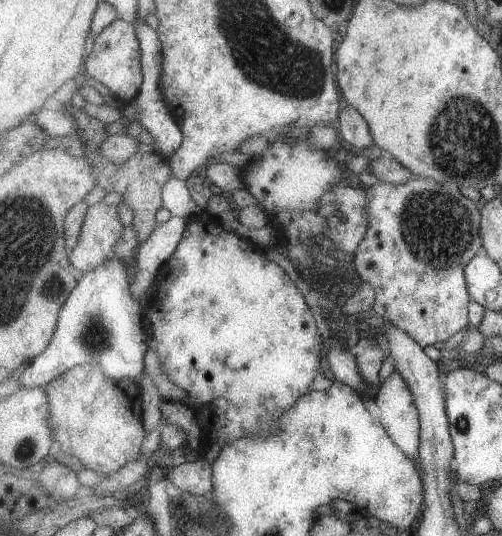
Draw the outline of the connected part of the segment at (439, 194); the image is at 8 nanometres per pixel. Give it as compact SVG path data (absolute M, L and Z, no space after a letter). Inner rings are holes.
M423 176L411 178L408 182L398 184L395 182L379 181L373 187L365 187L369 198L367 206L367 219L369 222L369 231L360 245L357 254L355 255L355 265L361 274L361 277L368 284L372 285L376 292L376 303L373 313L381 315L390 323L408 331L424 348L428 346L436 346L436 344L444 344L450 341L456 333L460 333L463 329L470 325L470 305L473 303L471 290L467 283L467 266L471 264L472 259L475 259L484 249L483 233L482 233L482 205L477 204L468 199L460 189L448 189L444 185L440 185L432 179L424 178Z

